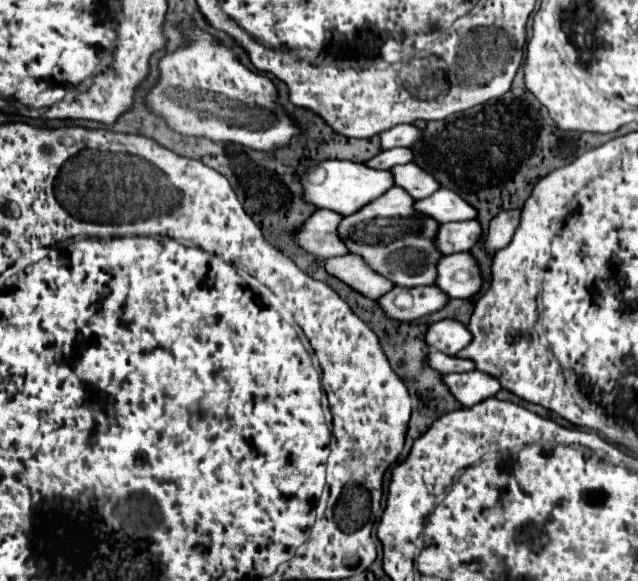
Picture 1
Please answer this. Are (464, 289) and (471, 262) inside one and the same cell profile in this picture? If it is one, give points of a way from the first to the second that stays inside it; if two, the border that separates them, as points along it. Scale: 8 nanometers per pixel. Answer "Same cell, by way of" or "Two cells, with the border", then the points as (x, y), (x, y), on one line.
Same cell, by way of (476, 277)

